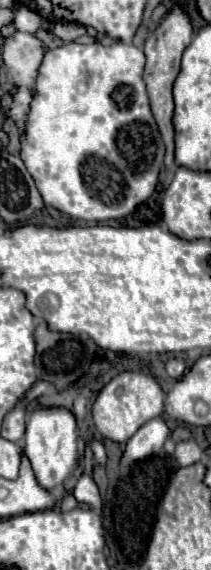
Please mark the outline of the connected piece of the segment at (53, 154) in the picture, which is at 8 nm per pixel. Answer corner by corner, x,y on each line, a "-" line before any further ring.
70,42
46,52
38,70
36,98
28,114
28,132
20,142
22,160
48,206
78,220
104,222
124,218
154,194
164,158
164,142
150,112
142,70
144,52
122,42
110,46
100,42

